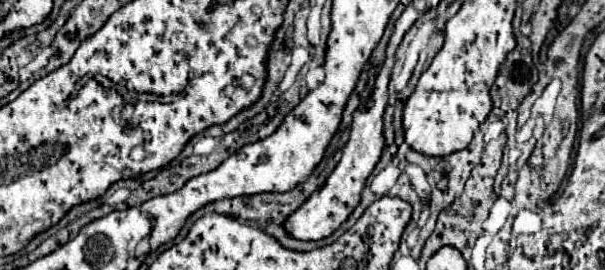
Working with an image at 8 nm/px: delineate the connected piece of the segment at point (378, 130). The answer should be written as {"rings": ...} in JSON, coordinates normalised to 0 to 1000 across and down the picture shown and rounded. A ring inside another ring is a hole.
{"rings":[[[653,119],[643,148],[640,170],[640,215],[626,259],[626,281],[620,296],[620,333],[613,348],[617,363],[617,393],[607,407],[607,422],[587,422],[583,430],[583,459],[580,459],[580,504],[574,519],[574,533],[567,541],[567,578],[560,593],[560,607],[554,615],[550,644],[540,659],[540,674],[521,704],[504,756],[484,785],[474,822],[471,822],[471,852],[494,889],[531,889],[544,867],[550,867],[574,807],[577,793],[590,770],[593,741],[597,741],[597,711],[603,689],[603,667],[610,659],[610,644],[617,637],[620,607],[630,585],[630,563],[636,548],[636,504],[633,504],[633,422],[636,422],[636,393],[640,393],[640,311],[646,289],[646,259],[650,259],[650,222],[653,222],[653,185],[660,170],[663,148],[656,148],[660,126]]]}

